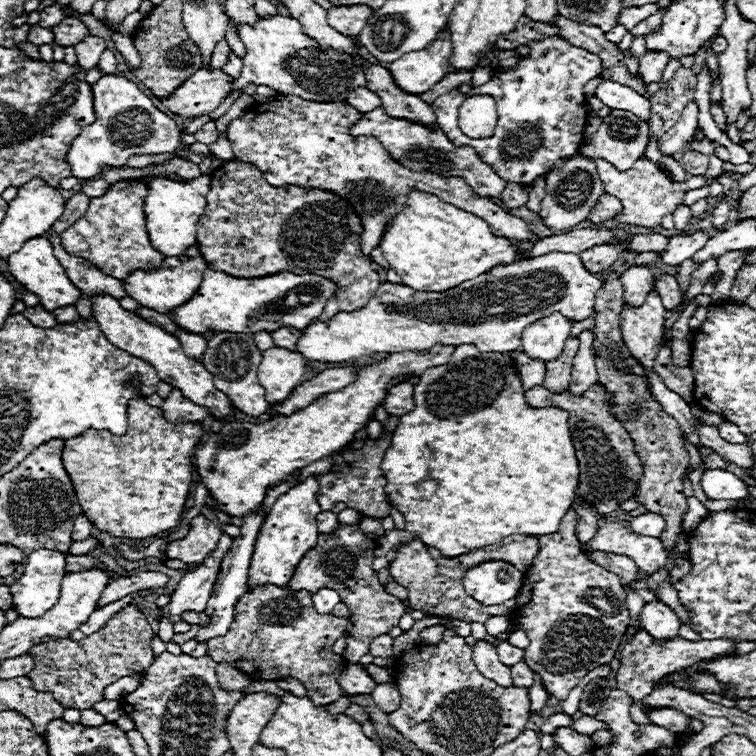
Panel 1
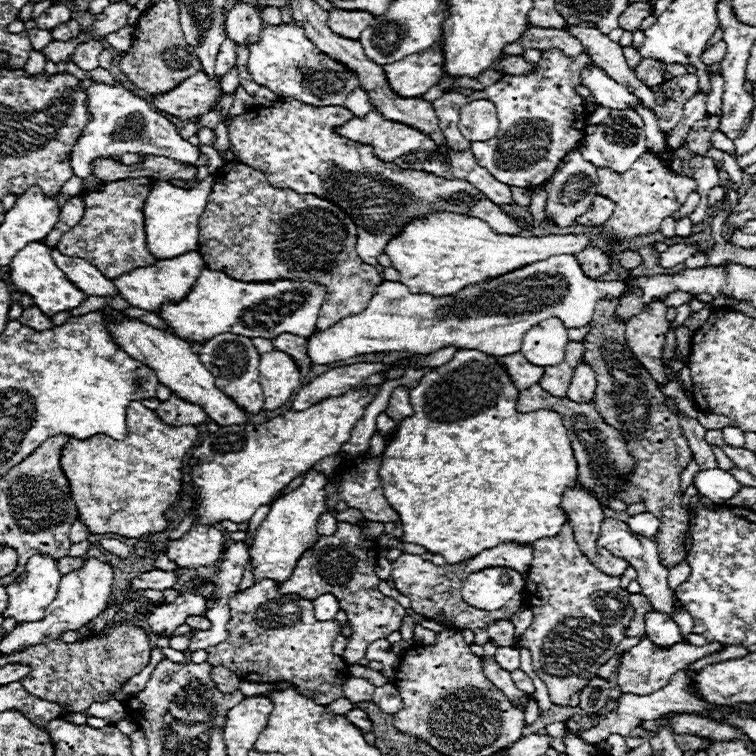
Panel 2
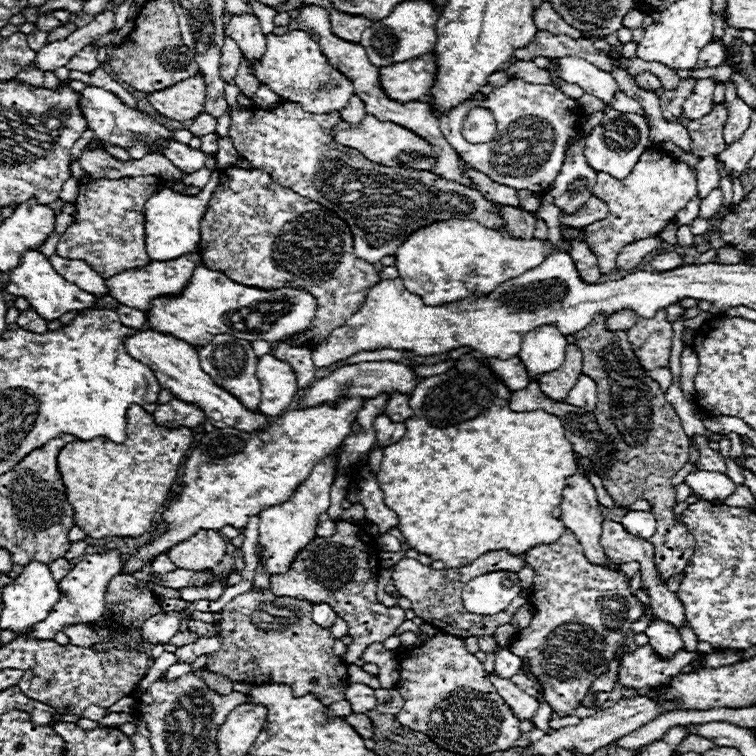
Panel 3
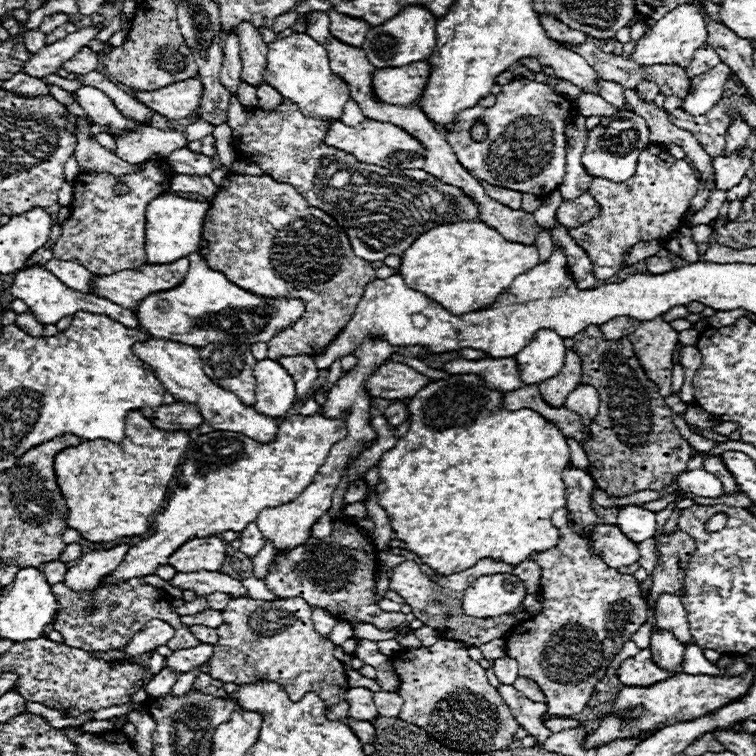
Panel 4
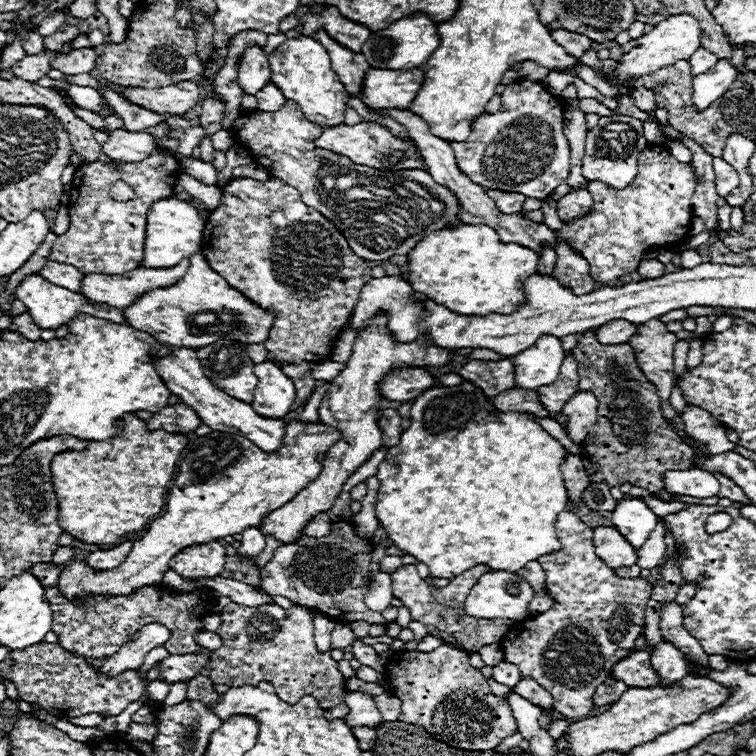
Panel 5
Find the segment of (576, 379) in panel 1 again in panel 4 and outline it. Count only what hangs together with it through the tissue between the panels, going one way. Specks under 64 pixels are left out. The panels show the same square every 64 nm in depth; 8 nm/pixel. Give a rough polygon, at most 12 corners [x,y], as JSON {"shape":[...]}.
{"shape":[[578,384],[564,406],[588,426],[598,414],[598,392]]}

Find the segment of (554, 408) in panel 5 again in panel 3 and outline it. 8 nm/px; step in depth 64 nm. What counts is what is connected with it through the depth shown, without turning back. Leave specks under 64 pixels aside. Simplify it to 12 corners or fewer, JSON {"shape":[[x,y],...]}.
{"shape":[[568,344],[564,364],[538,384],[550,400],[566,400],[580,372],[582,352]]}

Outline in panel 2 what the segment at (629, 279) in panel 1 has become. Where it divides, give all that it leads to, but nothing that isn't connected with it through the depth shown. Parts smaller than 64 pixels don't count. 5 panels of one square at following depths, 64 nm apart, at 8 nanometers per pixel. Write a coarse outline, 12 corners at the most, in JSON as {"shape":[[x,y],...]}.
{"shape":[[626,292],[616,318],[628,322],[642,312],[640,292]]}

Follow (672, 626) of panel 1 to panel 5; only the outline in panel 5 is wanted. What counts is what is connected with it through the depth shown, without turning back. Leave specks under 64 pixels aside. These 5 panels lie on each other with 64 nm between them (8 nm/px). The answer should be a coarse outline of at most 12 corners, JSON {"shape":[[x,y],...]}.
{"shape":[[666,640],[652,652],[660,686],[688,674],[684,656]]}

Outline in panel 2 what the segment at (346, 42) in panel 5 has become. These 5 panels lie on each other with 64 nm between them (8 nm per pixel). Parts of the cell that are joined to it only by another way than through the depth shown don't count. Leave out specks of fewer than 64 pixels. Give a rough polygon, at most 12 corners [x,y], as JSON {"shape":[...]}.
{"shape":[[332,8],[330,28],[350,40],[358,40],[374,16]]}

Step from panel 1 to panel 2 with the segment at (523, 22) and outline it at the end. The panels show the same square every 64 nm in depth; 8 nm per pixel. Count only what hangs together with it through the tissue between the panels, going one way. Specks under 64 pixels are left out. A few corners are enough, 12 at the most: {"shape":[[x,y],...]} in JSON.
{"shape":[[532,26],[508,54],[558,48],[566,56],[586,54],[580,40],[564,30]]}

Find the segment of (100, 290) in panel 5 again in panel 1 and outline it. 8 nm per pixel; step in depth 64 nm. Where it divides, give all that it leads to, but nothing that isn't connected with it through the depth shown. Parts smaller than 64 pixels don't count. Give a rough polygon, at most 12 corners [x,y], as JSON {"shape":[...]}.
{"shape":[[202,256],[166,258],[136,270],[126,296],[168,314],[198,290]]}

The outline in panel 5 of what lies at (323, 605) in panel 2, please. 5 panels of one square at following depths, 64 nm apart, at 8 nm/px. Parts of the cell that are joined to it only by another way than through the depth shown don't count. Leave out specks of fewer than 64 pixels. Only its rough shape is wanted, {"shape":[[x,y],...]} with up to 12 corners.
{"shape":[[314,614],[314,642],[320,652],[332,650],[330,634],[336,622]]}

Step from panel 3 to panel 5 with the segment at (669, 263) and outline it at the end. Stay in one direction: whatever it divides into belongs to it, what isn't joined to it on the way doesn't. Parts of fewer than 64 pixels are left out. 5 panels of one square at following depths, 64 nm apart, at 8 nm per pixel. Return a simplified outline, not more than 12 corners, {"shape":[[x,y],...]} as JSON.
{"shape":[[646,258],[638,266],[640,280],[664,274],[664,264]]}

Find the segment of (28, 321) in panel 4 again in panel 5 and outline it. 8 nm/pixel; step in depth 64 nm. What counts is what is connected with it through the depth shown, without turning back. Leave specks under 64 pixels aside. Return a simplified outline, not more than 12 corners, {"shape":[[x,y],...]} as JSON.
{"shape":[[30,314],[14,316],[10,330],[40,340],[40,328]]}

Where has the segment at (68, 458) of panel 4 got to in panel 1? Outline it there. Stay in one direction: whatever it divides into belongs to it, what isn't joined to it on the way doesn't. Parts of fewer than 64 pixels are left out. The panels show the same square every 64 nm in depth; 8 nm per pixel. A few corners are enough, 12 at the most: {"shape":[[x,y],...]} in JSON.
{"shape":[[144,398],[126,436],[88,430],[62,464],[94,528],[174,528],[204,430]]}

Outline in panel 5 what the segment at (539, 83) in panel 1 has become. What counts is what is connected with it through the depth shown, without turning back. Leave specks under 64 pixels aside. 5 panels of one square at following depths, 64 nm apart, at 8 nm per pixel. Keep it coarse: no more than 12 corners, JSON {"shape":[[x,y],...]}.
{"shape":[[508,84],[452,142],[486,190],[546,198],[568,178],[562,102]]}

